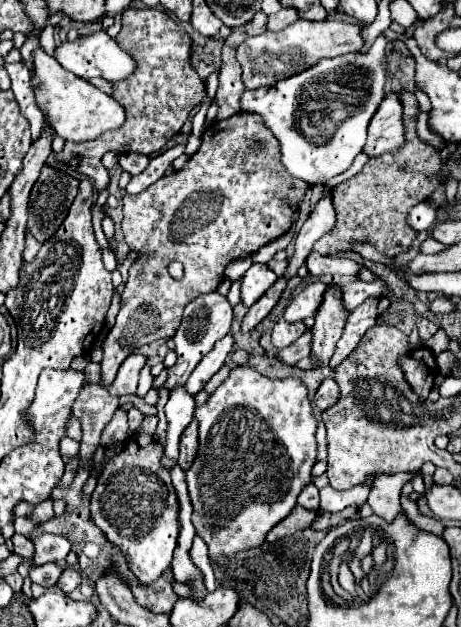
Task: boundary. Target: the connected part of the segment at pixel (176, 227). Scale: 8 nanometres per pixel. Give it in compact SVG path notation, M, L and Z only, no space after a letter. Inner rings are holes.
M241 111L241 113L237 113L237 115L233 115L233 117L225 119L225 121L215 121L213 125L209 125L209 127L205 129L205 133L203 133L203 137L201 137L201 147L199 147L199 151L189 159L189 165L185 165L183 169L173 171L173 173L169 173L169 175L163 175L159 181L155 181L155 185L149 185L143 193L137 193L137 195L123 195L123 215L125 215L125 217L123 217L123 233L125 233L125 241L127 241L127 245L129 245L133 251L139 251L141 257L139 257L139 259L135 261L135 265L129 269L129 279L127 279L125 289L123 289L123 293L121 293L121 309L119 309L119 313L117 313L117 321L115 321L115 325L111 327L107 339L105 339L103 345L101 345L101 347L103 347L103 359L101 359L103 379L101 379L101 385L103 385L103 387L109 387L109 385L111 385L111 381L113 381L115 375L117 375L119 365L123 363L123 359L125 359L127 355L131 355L133 351L137 351L137 349L143 347L145 343L151 343L151 341L157 341L157 339L169 339L169 337L173 337L173 335L177 333L177 329L179 329L179 321L181 321L181 315L183 315L185 305L187 305L189 301L193 301L195 297L203 295L203 293L215 291L215 289L219 287L219 283L223 281L223 269L225 269L225 265L227 265L229 261L233 261L235 257L253 255L259 247L267 245L269 241L281 237L287 229L291 229L293 207L301 203L301 199L303 199L303 195L305 195L307 189L309 189L309 185L307 185L305 181L299 181L299 179L291 177L291 175L283 169L283 165L281 165L281 161L279 161L279 143L277 143L277 139L273 137L273 133L265 127L263 119L261 119L259 115L255 115L255 113L243 113L243 111ZM171 261L183 263L183 277L181 277L181 279L173 279L173 277L169 275L167 265L169 265Z

